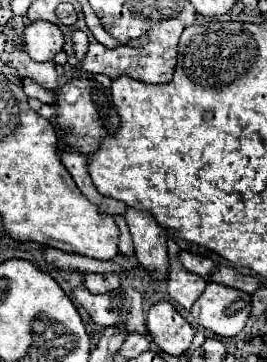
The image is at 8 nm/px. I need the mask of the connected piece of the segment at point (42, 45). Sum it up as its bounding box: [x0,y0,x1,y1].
[23,19,65,61]

